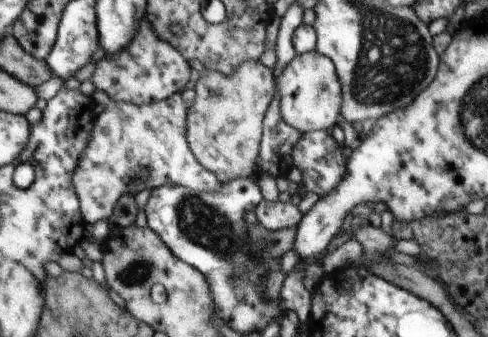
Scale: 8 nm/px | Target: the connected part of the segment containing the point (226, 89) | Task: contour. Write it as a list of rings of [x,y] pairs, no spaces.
[[[260,61],[243,62],[231,75],[223,75],[218,71],[206,70],[199,74],[192,85],[196,96],[190,105],[188,116],[188,141],[198,162],[214,173],[221,183],[248,178],[256,172],[260,141],[263,135],[263,120],[275,97],[277,84],[273,69],[262,65]]]

